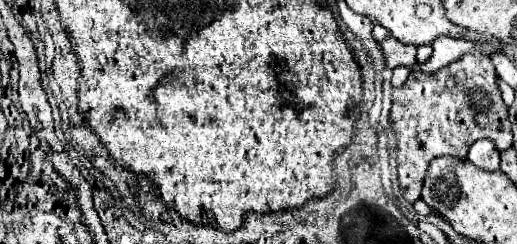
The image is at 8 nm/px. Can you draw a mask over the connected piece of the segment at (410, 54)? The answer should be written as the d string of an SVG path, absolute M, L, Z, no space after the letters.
M388 37L380 43L382 51L384 51L384 57L386 57L386 63L388 63L388 69L396 69L396 67L414 67L416 65L416 47L412 45L404 45L400 43L398 39L394 37Z

